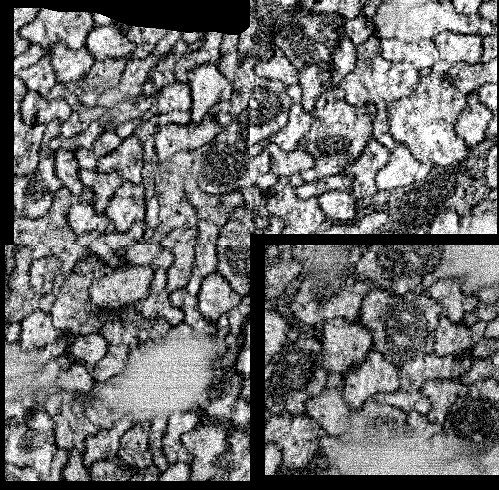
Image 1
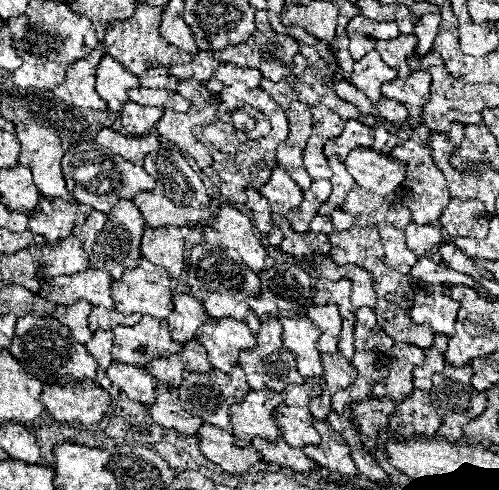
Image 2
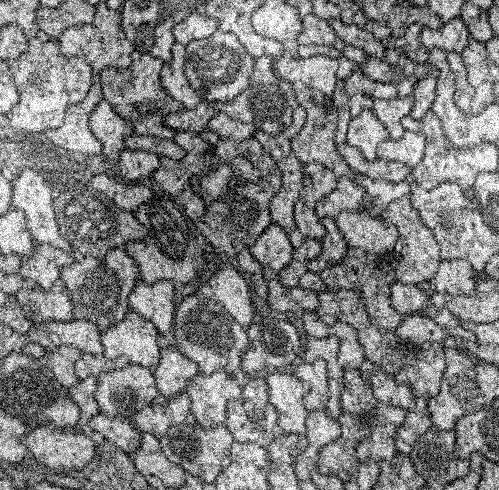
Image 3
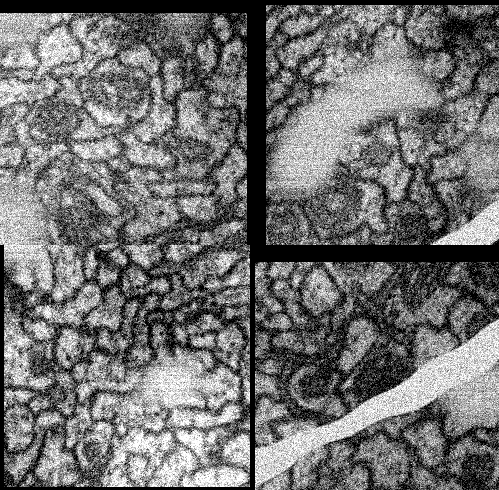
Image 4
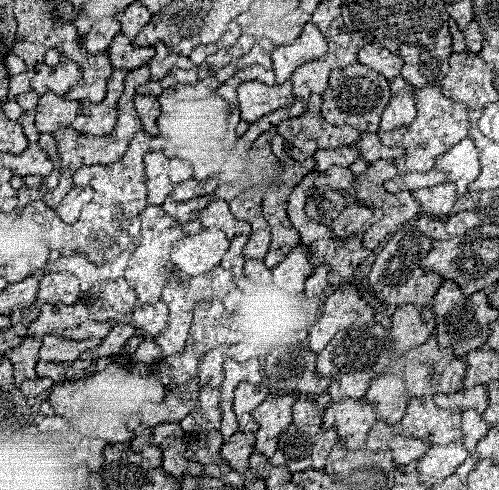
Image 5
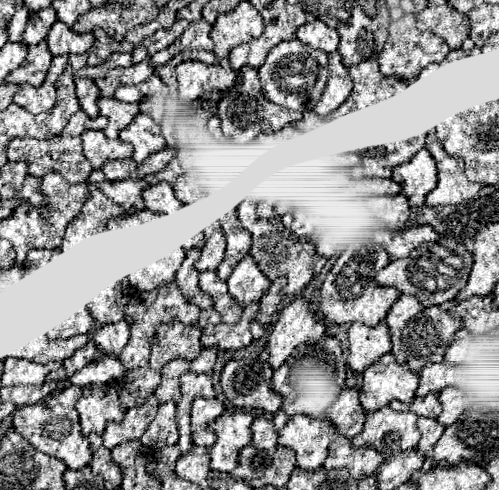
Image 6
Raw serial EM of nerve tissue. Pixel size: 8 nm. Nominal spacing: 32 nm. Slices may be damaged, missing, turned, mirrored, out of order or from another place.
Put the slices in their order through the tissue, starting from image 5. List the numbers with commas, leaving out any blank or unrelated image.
5, 2, 6, 3, 4, 1

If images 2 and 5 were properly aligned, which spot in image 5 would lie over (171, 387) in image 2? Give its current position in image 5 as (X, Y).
(401, 469)

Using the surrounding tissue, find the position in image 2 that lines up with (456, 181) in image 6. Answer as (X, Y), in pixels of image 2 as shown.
(76, 85)

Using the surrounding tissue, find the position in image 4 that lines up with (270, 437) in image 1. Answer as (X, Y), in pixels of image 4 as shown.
(360, 458)

